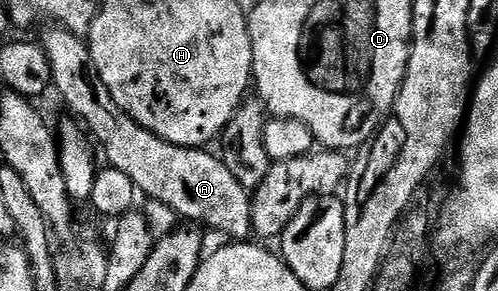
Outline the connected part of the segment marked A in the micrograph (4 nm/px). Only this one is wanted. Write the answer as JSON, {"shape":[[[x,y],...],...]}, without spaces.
{"shape":[[[47,26],[43,30],[44,32],[37,36],[37,42],[45,50],[45,58],[49,58],[49,66],[53,66],[51,82],[54,91],[56,93],[59,91],[64,106],[73,112],[71,114],[74,119],[79,121],[82,127],[90,133],[94,143],[99,148],[103,147],[106,163],[112,168],[121,170],[121,174],[126,174],[129,182],[133,182],[135,189],[142,195],[144,192],[144,197],[147,200],[165,202],[165,206],[169,206],[169,210],[173,210],[176,217],[183,219],[184,216],[187,219],[184,221],[190,222],[192,225],[202,226],[204,229],[212,228],[213,231],[227,236],[223,238],[230,238],[235,242],[246,241],[253,232],[251,226],[252,193],[247,192],[245,186],[241,186],[241,182],[237,182],[237,178],[233,178],[233,173],[229,170],[229,166],[225,166],[223,159],[216,153],[214,156],[213,153],[207,152],[211,150],[206,147],[177,146],[173,142],[145,130],[145,126],[141,126],[136,120],[129,118],[129,114],[125,114],[125,110],[121,110],[121,106],[117,106],[113,94],[109,94],[109,86],[105,86],[105,82],[101,82],[101,74],[97,74],[95,63],[91,57],[91,49],[86,39],[74,36],[72,32],[62,26]]]}

